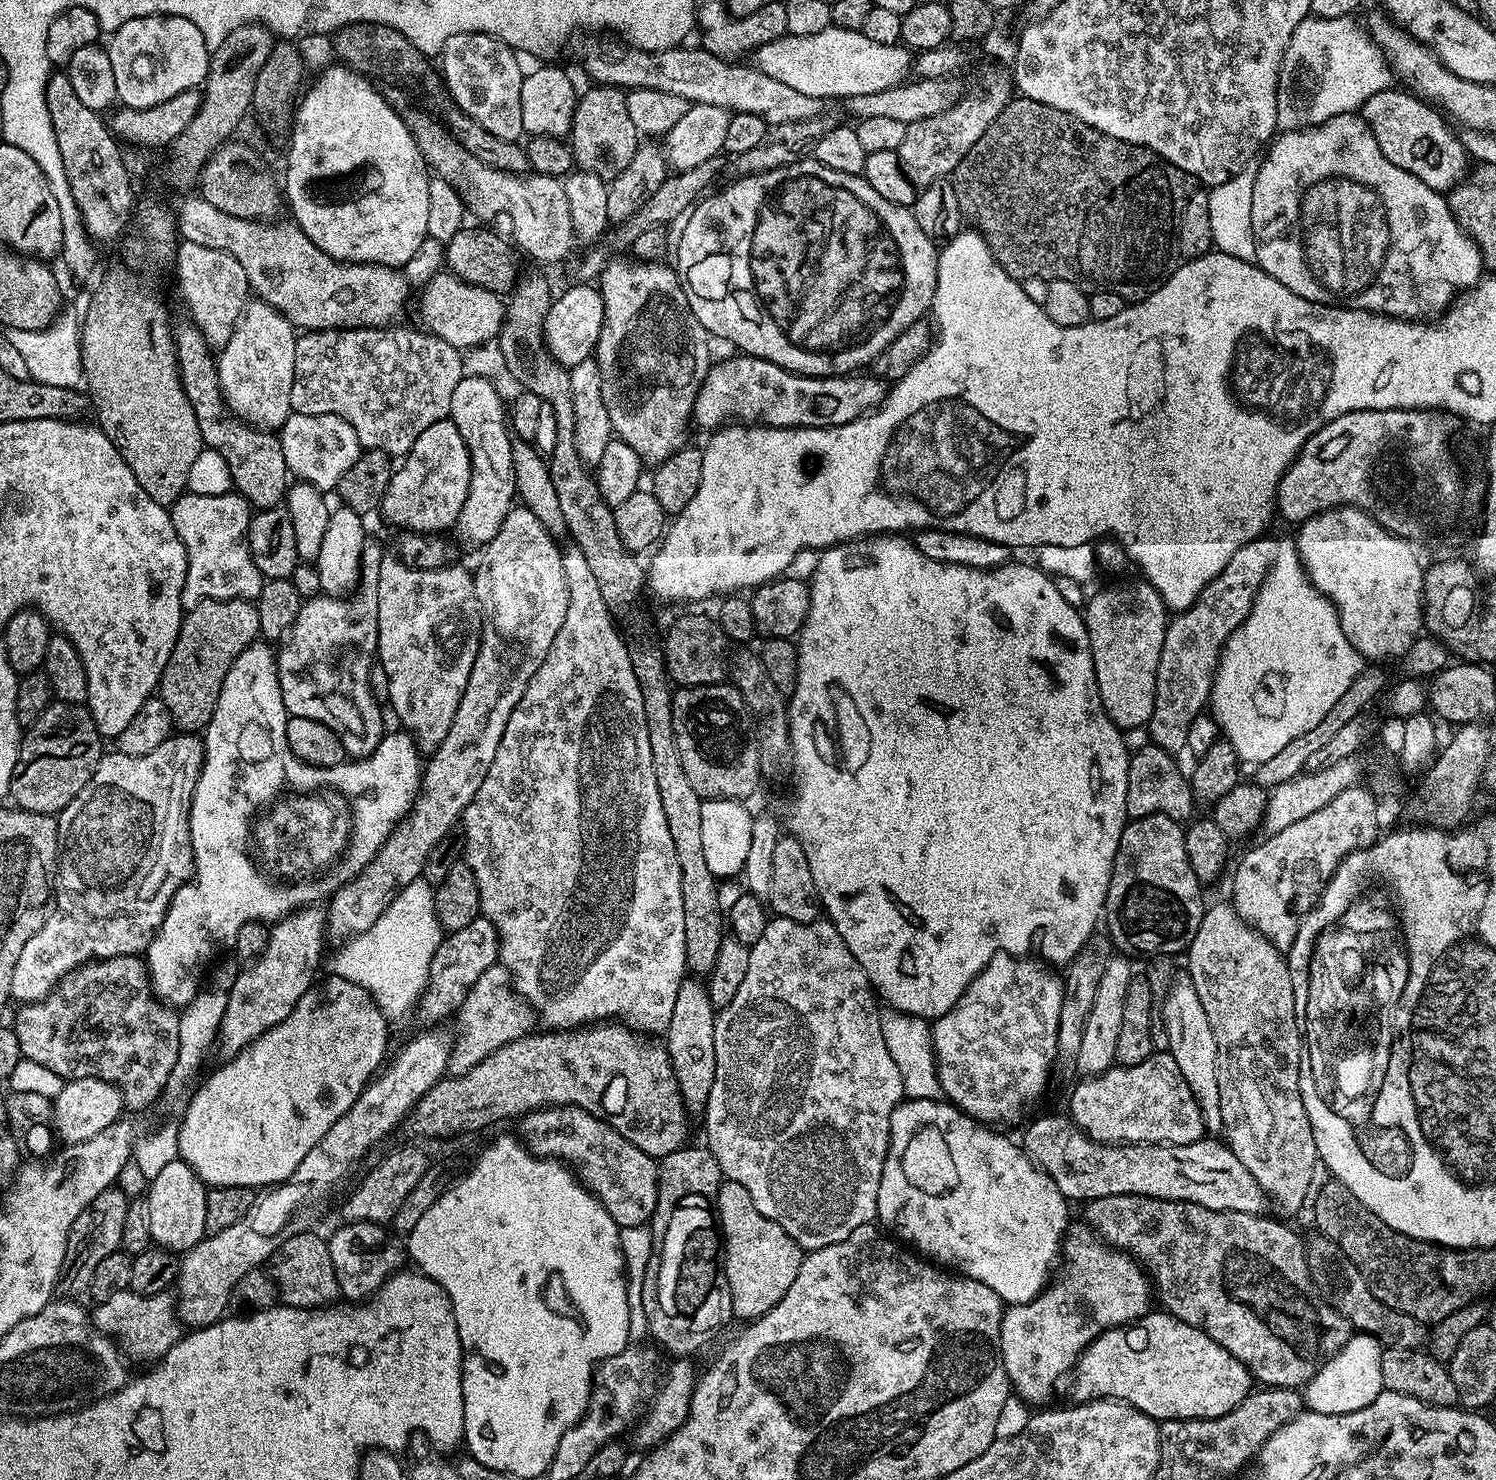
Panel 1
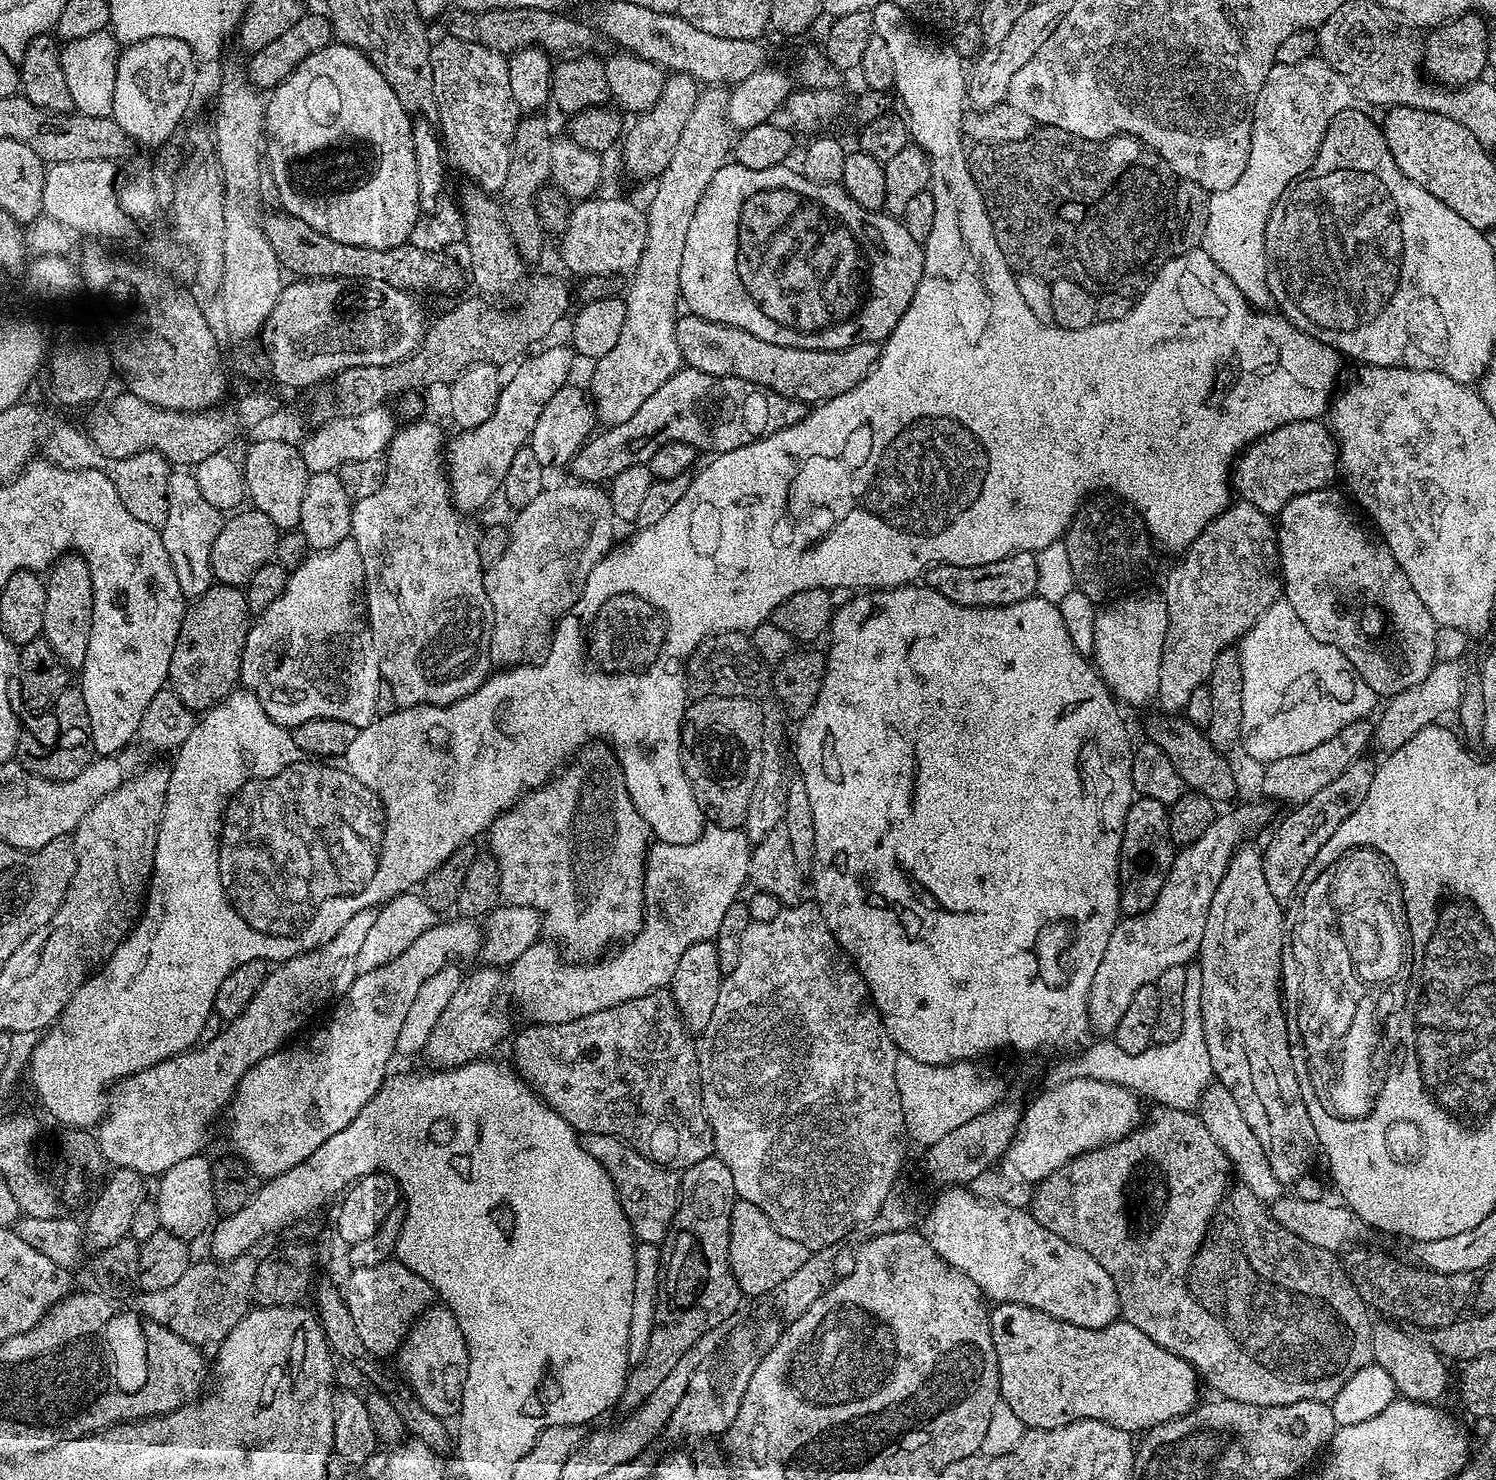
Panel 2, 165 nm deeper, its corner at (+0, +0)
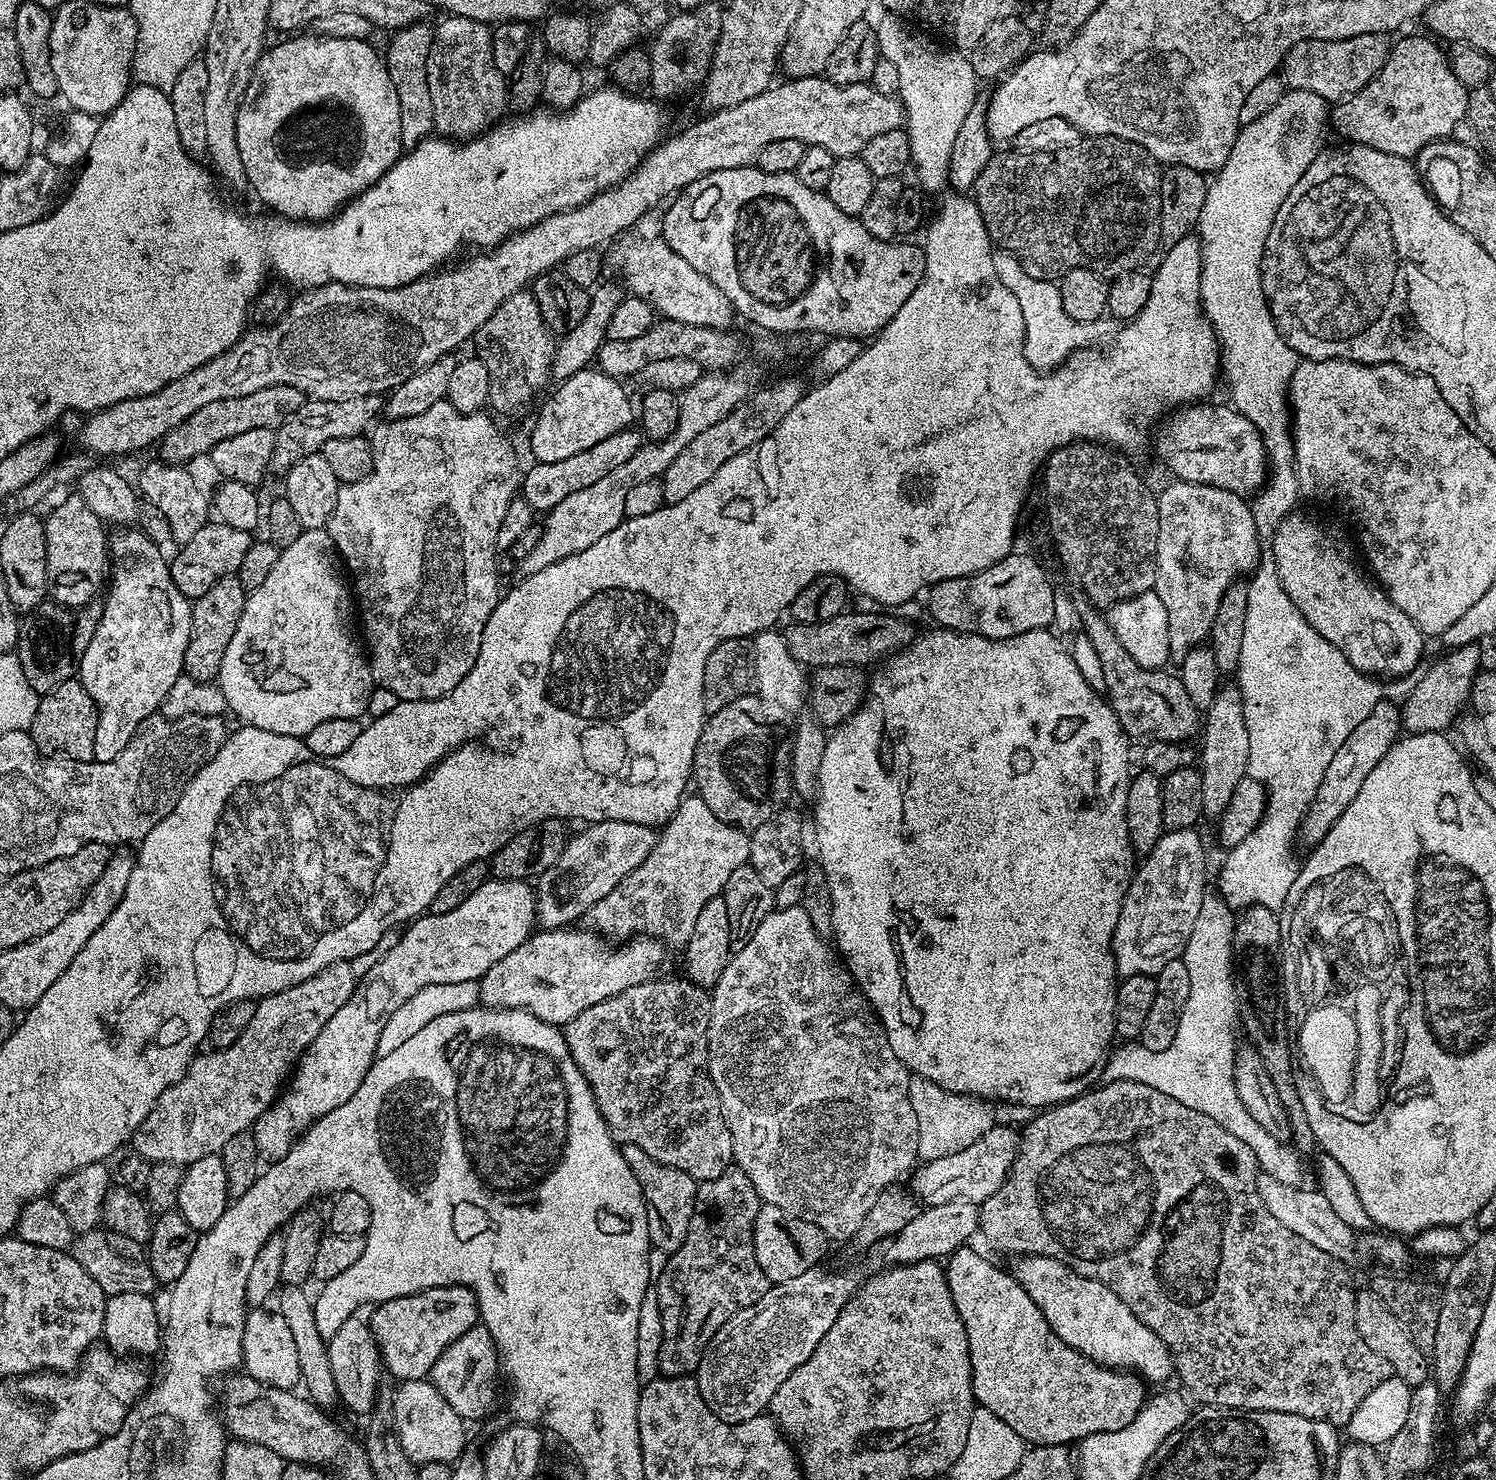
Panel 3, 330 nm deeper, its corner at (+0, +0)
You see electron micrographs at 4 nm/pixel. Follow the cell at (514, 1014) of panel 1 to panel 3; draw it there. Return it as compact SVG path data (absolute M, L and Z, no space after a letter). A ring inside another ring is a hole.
M698 794L685 795L678 810L669 818L668 823L663 825L654 850L650 850L646 860L633 872L626 874L626 878L622 878L622 882L614 886L614 890L610 890L606 898L602 898L602 902L589 910L586 917L587 927L616 942L623 942L635 936L650 936L669 949L683 949L684 945L690 942L690 934L694 931L702 906L706 906L710 898L721 895L730 874L734 874L738 866L748 863L748 838L749 833L722 822L722 818L718 818Z

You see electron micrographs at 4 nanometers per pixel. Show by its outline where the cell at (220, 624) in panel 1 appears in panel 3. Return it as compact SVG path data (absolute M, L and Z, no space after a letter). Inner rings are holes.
M239 575L227 576L206 594L202 594L192 605L192 629L190 642L186 648L184 672L195 680L215 681L220 675L222 654L226 654L226 646L230 646L230 638L234 638L234 630L238 630L238 618L242 618L242 610L246 599L246 589L242 586Z

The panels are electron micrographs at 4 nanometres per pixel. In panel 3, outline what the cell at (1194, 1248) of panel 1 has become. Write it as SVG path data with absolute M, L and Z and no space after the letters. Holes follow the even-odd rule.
M1110 1080L1093 1087L1082 1095L1067 1100L1065 1104L1053 1104L1035 1113L1036 1116L1024 1132L1019 1133L1016 1157L1008 1177L986 1198L980 1209L979 1235L988 1239L992 1248L1005 1252L1011 1258L1021 1256L1049 1256L1070 1266L1086 1278L1102 1282L1166 1346L1172 1355L1175 1375L1180 1375L1182 1383L1188 1387L1187 1395L1193 1401L1214 1408L1238 1408L1241 1412L1281 1412L1282 1414L1302 1414L1302 1418L1329 1420L1337 1426L1347 1426L1362 1400L1384 1379L1393 1375L1392 1368L1381 1356L1376 1355L1362 1338L1354 1320L1354 1302L1357 1289L1352 1288L1349 1265L1343 1260L1335 1260L1318 1246L1310 1246L1306 1238L1298 1238L1294 1230L1286 1230L1262 1202L1258 1194L1256 1177L1258 1165L1256 1156L1230 1130L1222 1130L1214 1118L1206 1118L1199 1110L1182 1106L1170 1094L1154 1090L1154 1086L1142 1086L1133 1080Z

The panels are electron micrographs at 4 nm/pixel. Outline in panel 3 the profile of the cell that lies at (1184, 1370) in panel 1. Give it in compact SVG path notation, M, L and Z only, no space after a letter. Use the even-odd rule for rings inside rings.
M972 1246L958 1248L951 1256L947 1257L946 1271L950 1294L954 1298L954 1306L966 1326L966 1338L970 1346L970 1366L972 1367L972 1394L976 1397L977 1405L986 1407L994 1414L998 1414L998 1418L1002 1418L1002 1422L1006 1422L1006 1426L1010 1426L1010 1430L1014 1430L1014 1434L1018 1434L1021 1440L1032 1446L1042 1444L1072 1446L1088 1436L1110 1430L1122 1430L1122 1426L1130 1426L1130 1422L1134 1422L1134 1418L1146 1403L1146 1395L1144 1396L1145 1381L1136 1374L1102 1368L1078 1350L1066 1346L1066 1342L1062 1342L1062 1338L1058 1338L1058 1334L1054 1334L1054 1330L1050 1326L1050 1322L1046 1322L1042 1310L1038 1310L1038 1306L1034 1306L1034 1298L1030 1298L1030 1294L1026 1294L1026 1290L1022 1290L1022 1286L1011 1271L1003 1272L1002 1269L995 1268L982 1253L975 1252Z

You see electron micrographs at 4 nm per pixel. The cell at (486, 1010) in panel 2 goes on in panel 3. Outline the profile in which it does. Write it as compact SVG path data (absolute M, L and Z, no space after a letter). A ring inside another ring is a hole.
M569 926L566 928L533 931L530 939L522 942L522 946L518 946L518 950L513 950L511 954L506 954L506 958L502 958L502 962L494 962L494 966L490 966L490 970L486 970L486 974L478 982L480 985L480 1004L485 1008L526 1008L538 1018L542 1018L542 1022L563 1026L569 1024L574 1018L578 1018L578 1014L582 1014L582 1010L586 1010L598 1002L606 1002L610 998L622 994L622 990L626 990L630 986L638 986L647 980L655 980L661 975L660 967L664 964L666 948L659 940L650 936L636 936L623 941L619 946L613 946L605 937L597 934L595 931L581 928L580 926Z

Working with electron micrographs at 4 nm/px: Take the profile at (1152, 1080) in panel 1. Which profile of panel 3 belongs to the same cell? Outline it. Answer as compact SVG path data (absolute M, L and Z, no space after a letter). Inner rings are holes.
M993 1126L989 1132L982 1134L982 1138L978 1138L978 1142L966 1146L966 1150L958 1150L958 1154L946 1154L946 1158L934 1158L921 1163L920 1172L918 1168L910 1176L911 1195L918 1198L921 1205L930 1208L955 1200L979 1206L986 1198L990 1198L990 1194L994 1194L994 1190L998 1190L998 1186L1002 1186L1002 1182L1008 1177L1016 1157L1017 1143L1017 1129Z

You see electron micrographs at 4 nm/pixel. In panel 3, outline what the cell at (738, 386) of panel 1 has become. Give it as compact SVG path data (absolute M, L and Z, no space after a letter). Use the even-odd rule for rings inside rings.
M631 427L610 434L610 438L602 438L590 450L582 450L582 454L573 454L571 458L562 458L562 462L531 465L532 469L525 471L522 476L522 495L530 502L533 513L547 514L562 498L574 494L574 490L586 490L586 486L594 486L594 482L606 478L614 466L622 466L622 462L630 462L634 454L642 447L642 436L639 431L632 432Z

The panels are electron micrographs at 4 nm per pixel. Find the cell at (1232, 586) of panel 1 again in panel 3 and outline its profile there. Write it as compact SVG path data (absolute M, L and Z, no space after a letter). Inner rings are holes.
M1172 482L1169 488L1158 492L1158 550L1156 551L1156 587L1154 591L1166 606L1166 618L1170 622L1170 657L1183 660L1192 648L1199 648L1211 637L1214 614L1222 603L1222 594L1238 578L1247 577L1256 571L1262 559L1262 537L1256 528L1249 501L1230 490L1218 486Z

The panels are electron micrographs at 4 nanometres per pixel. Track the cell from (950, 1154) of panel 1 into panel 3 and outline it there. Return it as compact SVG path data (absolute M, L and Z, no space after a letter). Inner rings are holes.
M1021 1256L1015 1264L1017 1282L1026 1294L1030 1294L1030 1298L1034 1298L1034 1306L1042 1310L1054 1334L1058 1334L1066 1346L1078 1350L1102 1368L1131 1370L1148 1382L1173 1375L1172 1355L1166 1342L1138 1322L1130 1306L1126 1306L1114 1290L1094 1278L1078 1274L1062 1261L1049 1256Z

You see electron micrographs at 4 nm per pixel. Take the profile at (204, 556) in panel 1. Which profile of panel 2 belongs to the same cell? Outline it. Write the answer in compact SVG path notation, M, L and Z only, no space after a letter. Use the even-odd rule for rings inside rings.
M169 471L166 522L164 527L159 529L159 534L166 546L170 566L174 566L174 578L178 578L178 586L184 597L201 596L206 589L212 587L214 581L210 550L214 546L214 538L218 538L218 530L222 530L225 519L225 513L210 506L210 502L202 498L202 490L198 490L198 482L191 471Z

